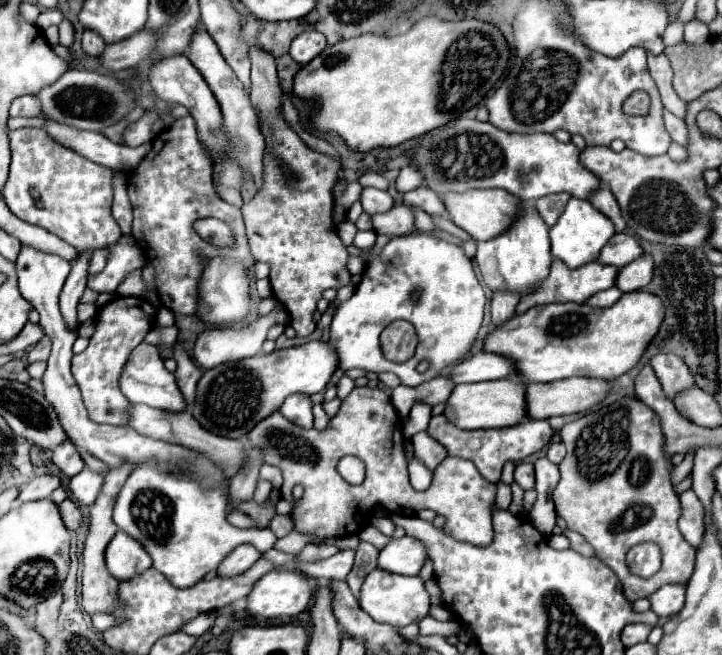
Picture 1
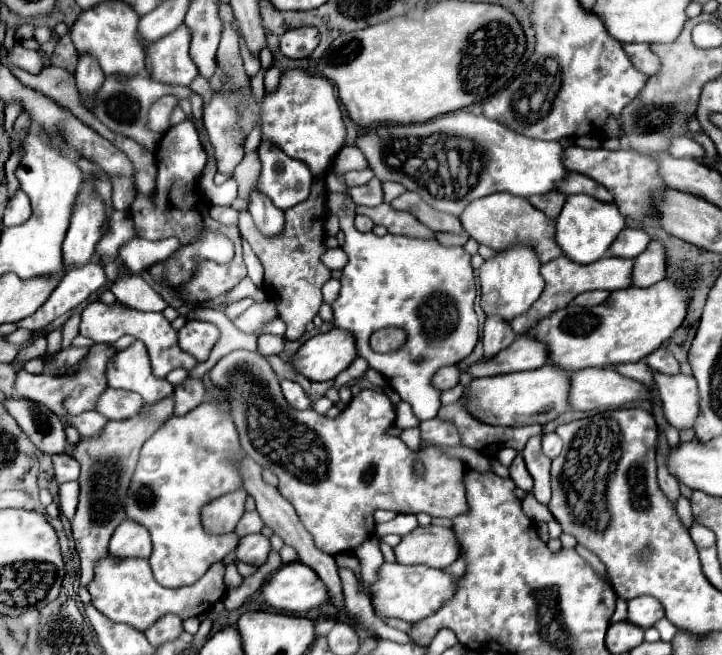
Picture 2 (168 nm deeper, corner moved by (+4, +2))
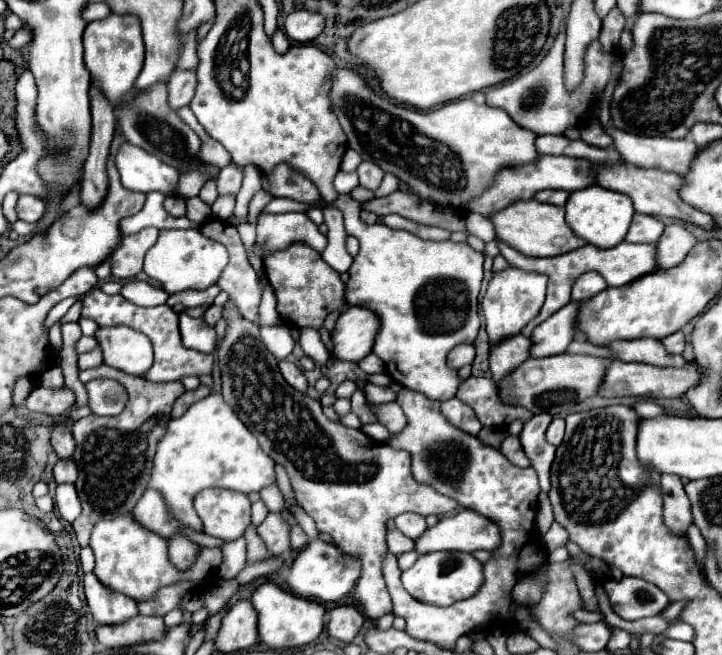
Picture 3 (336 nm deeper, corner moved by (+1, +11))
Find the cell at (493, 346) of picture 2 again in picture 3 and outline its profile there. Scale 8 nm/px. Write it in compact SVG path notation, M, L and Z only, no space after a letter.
M523 334L507 338L503 342L499 342L495 348L491 348L491 374L493 380L503 380L503 376L507 376L507 372L515 370L519 364L523 364L525 360L531 358L529 350L531 350L531 340L525 338Z

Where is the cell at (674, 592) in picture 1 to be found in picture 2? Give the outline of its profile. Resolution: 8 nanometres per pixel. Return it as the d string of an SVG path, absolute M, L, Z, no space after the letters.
M642 595L628 601L628 621L634 625L646 629L652 627L652 623L656 623L662 617L664 617L664 607L660 605L660 601L656 601L656 597Z

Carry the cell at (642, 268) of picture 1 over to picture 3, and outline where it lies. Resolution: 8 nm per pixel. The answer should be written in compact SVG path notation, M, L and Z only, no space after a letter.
M671 224L665 228L663 236L657 242L657 250L659 250L659 268L667 270L677 266L687 254L689 250L697 244L695 236L691 236L691 232L687 232L685 226L681 224Z

